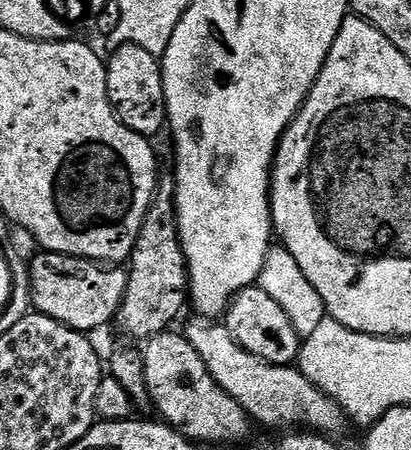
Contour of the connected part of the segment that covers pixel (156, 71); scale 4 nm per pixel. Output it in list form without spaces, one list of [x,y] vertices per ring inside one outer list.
[[[135,44],[116,47],[112,51],[113,55],[108,55],[105,71],[107,72],[107,92],[113,105],[113,111],[116,112],[117,118],[131,132],[141,134],[144,138],[153,140],[162,129],[167,126],[167,115],[165,112],[165,89],[163,88],[163,76],[161,75],[161,63],[158,55],[146,52],[144,48],[139,48]]]

